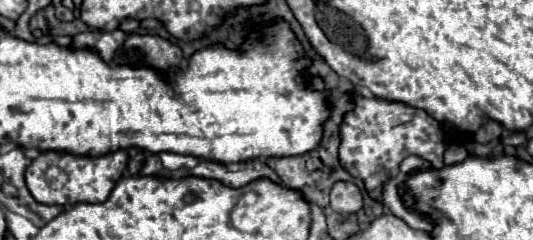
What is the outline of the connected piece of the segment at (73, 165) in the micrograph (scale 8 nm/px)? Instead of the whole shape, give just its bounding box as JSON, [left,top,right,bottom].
[26,149,128,207]

